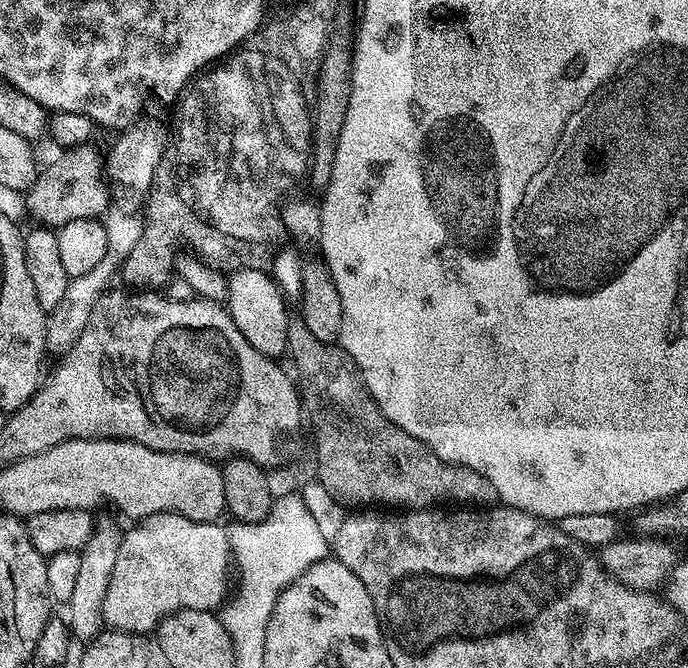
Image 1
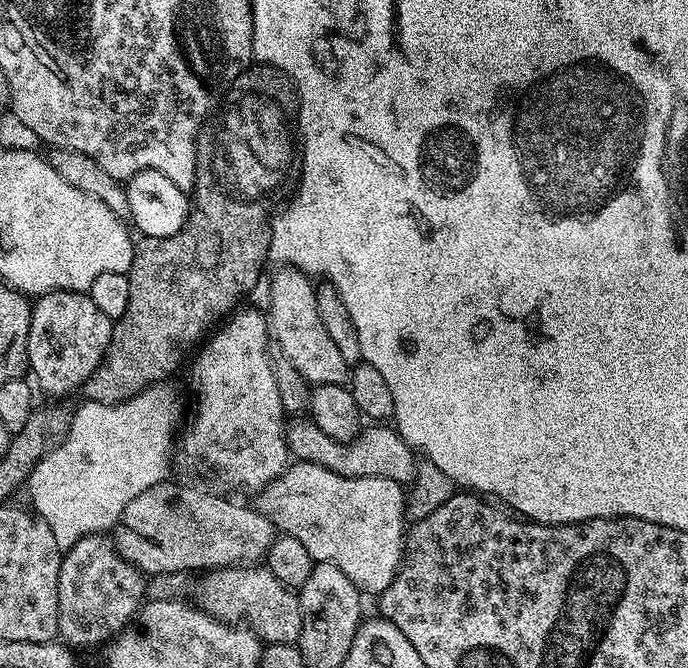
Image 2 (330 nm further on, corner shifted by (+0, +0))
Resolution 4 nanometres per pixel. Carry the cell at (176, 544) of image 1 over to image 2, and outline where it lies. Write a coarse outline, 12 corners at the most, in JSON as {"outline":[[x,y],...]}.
{"outline":[[264,566],[203,573],[195,607],[296,644],[300,597]]}

